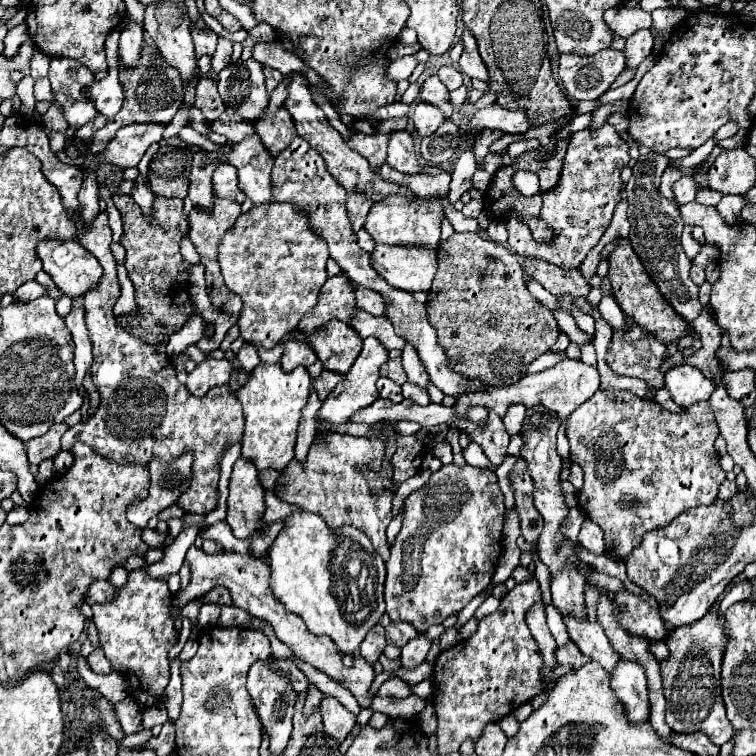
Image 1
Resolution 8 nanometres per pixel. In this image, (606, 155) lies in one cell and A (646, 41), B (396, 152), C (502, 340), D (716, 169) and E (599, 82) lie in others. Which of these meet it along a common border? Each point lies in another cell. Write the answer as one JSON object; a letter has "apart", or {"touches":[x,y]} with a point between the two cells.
{"A":"apart","B":"apart","C":{"touches":[514,252]},"D":"apart","E":"apart"}

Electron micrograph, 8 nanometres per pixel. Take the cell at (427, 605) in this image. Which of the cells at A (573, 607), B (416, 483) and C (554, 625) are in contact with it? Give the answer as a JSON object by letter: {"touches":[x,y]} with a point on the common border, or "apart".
{"A":"apart","B":{"touches":[416,490]},"C":"apart"}

